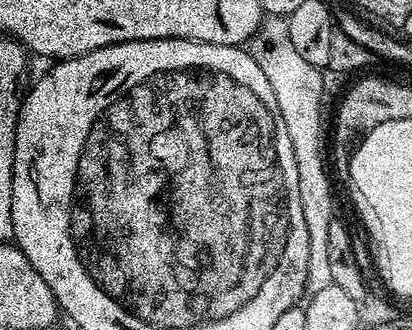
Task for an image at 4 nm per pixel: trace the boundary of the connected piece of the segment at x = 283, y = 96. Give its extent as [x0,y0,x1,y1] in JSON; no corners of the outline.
[250,16,337,295]

